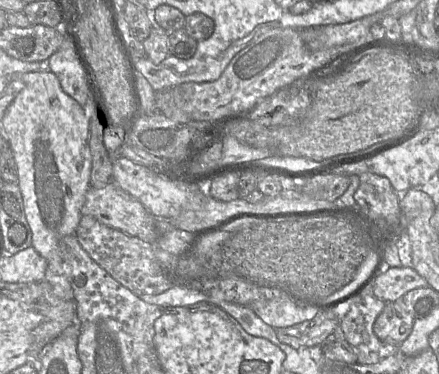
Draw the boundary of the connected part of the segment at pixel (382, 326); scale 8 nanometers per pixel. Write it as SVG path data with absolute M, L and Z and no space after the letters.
M402 299L386 302L375 320L373 331L382 342L400 347L410 335L414 320Z

